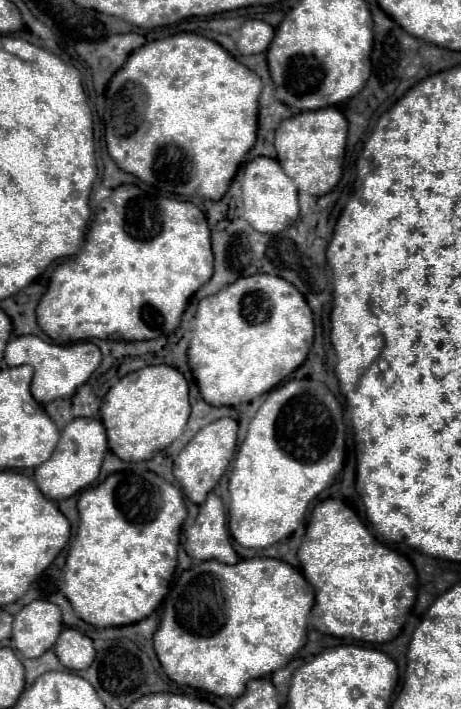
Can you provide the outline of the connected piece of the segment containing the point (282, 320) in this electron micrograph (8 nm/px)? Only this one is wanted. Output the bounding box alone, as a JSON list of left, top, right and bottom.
[189,274,313,406]

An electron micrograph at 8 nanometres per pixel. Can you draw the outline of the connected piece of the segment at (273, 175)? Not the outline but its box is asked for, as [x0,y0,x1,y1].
[243,156,299,234]

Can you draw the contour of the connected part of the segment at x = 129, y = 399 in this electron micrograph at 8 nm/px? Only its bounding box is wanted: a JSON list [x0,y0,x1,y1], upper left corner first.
[100,366,189,462]

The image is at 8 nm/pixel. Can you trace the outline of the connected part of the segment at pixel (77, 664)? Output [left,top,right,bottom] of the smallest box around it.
[55,627,95,670]

